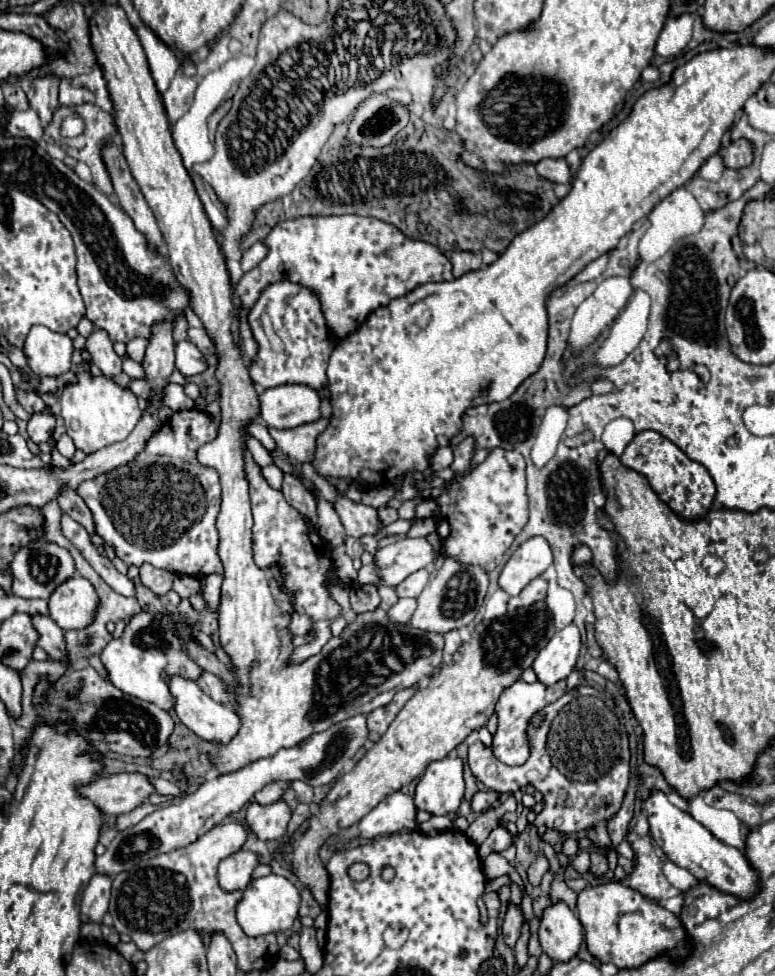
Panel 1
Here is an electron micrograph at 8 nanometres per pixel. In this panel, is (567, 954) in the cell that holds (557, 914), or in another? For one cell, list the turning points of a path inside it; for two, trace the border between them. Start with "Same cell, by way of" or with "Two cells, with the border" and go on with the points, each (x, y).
Same cell, by way of (560, 934)

